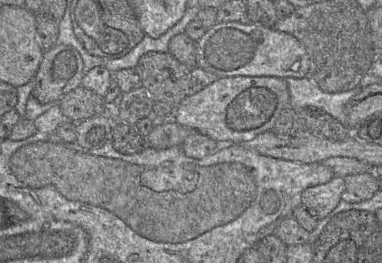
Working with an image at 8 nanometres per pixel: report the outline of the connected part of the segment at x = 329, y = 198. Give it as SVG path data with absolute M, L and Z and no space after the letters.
M334 175L325 184L306 188L301 194L301 206L314 209L316 219L326 217L342 200L344 179Z

